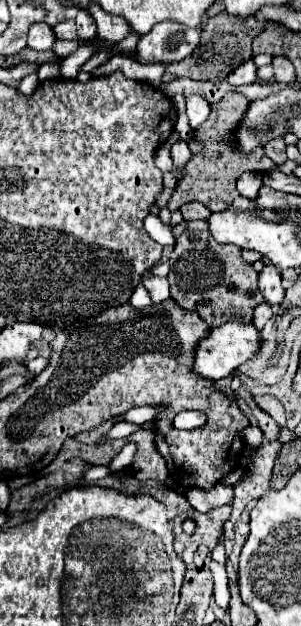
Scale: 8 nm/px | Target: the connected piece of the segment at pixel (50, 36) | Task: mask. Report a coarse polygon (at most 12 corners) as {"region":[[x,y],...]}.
{"region":[[32,25],[28,47],[48,51],[56,35],[48,25]]}

